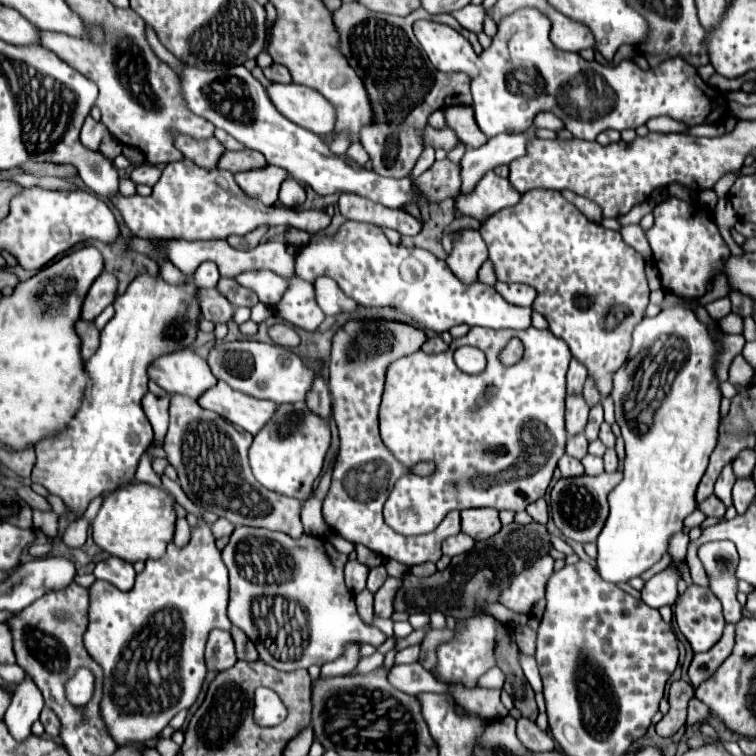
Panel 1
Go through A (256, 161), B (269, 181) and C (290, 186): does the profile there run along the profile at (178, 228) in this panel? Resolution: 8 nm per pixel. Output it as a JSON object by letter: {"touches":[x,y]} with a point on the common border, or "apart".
{"A":{"touches":[227,170]},"B":{"touches":[250,195]},"C":{"touches":[293,209]}}

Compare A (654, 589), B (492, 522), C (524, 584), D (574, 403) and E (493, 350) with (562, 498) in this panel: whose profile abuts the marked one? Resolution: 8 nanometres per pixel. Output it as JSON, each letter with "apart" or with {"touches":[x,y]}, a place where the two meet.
{"A":"apart","B":"apart","C":"apart","D":{"touches":[583,428]},"E":{"touches":[564,452]}}

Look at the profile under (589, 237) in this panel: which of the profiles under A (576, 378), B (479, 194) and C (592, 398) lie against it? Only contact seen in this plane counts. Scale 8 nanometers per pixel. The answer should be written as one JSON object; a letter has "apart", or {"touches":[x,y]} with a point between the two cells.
{"A":{"touches":[582,364]},"B":{"touches":[501,208]},"C":{"touches":[595,386]}}

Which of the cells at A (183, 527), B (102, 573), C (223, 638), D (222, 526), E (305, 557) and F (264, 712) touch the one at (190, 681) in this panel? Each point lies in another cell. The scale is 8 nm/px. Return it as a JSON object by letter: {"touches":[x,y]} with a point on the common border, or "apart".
{"A":{"touches":[188,541]},"B":{"touches":[115,585]},"C":{"touches":[206,643]},"D":{"touches":[211,530]},"E":{"touches":[228,588]},"F":"apart"}

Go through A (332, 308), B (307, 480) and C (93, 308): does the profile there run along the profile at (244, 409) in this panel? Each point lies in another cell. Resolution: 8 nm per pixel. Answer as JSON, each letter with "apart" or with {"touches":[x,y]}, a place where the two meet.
{"A":"apart","B":{"touches":[267,422]},"C":"apart"}

